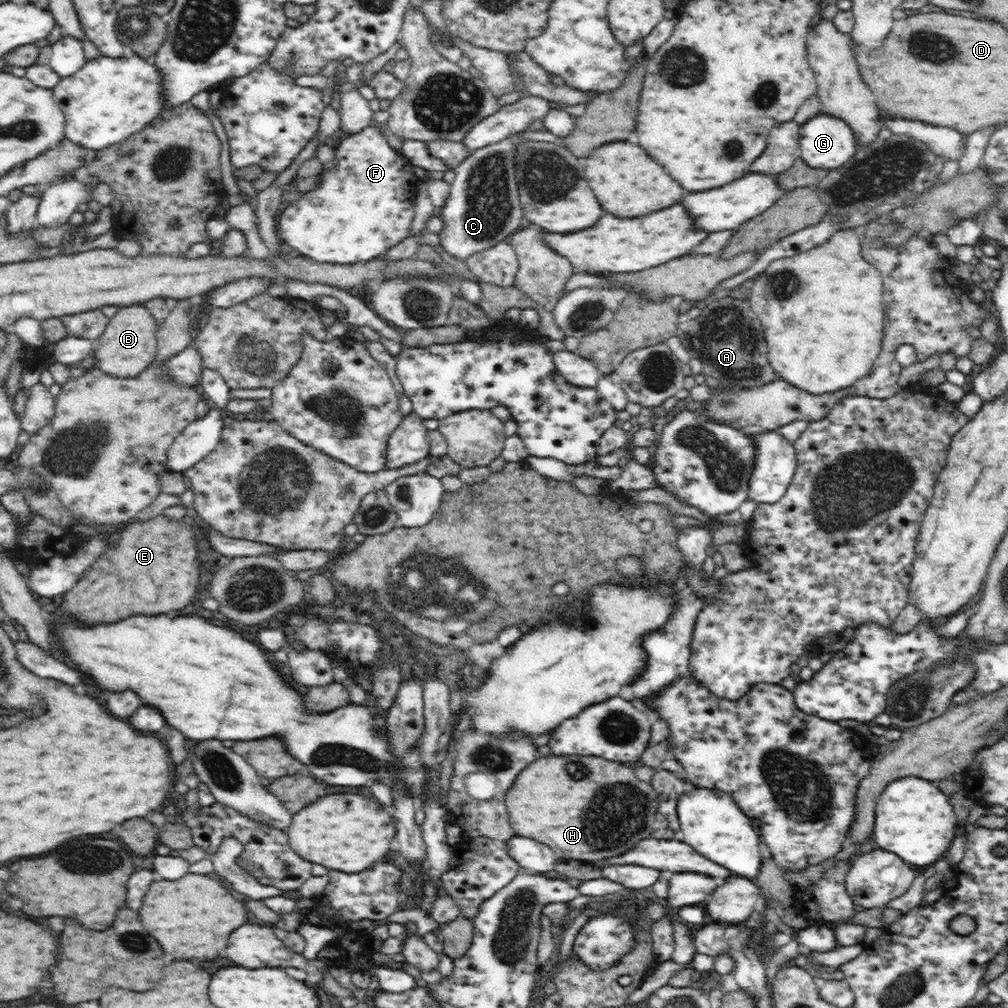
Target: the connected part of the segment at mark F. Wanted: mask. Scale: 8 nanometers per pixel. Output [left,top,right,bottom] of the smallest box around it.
[278,127,418,264]

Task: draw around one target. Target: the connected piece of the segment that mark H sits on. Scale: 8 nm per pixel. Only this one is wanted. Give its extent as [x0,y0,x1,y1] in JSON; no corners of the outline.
[505,755,659,862]

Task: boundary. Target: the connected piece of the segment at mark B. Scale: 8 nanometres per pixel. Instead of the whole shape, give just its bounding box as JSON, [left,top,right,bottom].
[93,304,159,378]

